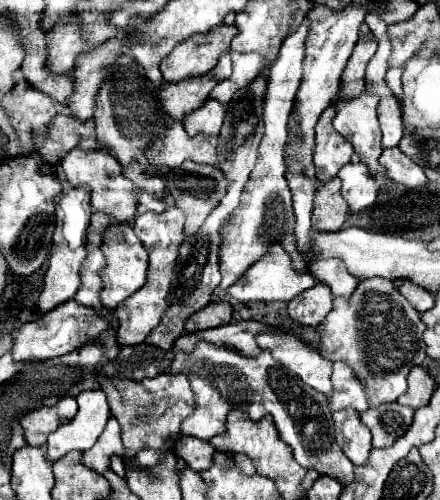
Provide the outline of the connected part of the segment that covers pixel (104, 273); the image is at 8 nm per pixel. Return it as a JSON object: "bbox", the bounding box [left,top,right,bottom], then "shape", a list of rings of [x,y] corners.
{"bbox":[99,223,147,309],"shape":[[[113,223],[109,229],[103,231],[103,255],[107,259],[105,269],[101,269],[101,281],[103,287],[99,291],[99,299],[103,307],[115,309],[119,303],[123,303],[127,297],[131,297],[137,289],[145,285],[145,275],[147,275],[147,251],[133,233],[131,223]]]}

